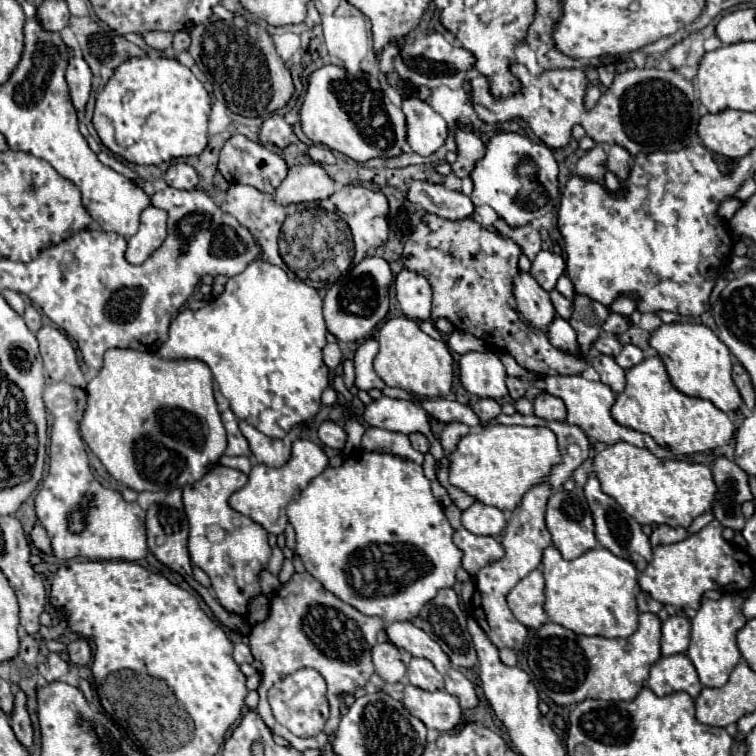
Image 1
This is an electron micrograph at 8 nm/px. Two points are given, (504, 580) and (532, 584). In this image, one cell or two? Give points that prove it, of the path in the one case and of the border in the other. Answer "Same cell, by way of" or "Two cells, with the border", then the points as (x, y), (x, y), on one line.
Two cells, with the border (530, 631), (512, 614), (506, 598), (510, 590), (522, 578), (540, 568)

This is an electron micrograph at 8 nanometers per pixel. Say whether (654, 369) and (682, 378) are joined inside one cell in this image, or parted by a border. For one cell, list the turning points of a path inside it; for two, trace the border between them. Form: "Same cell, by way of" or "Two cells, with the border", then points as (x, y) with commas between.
Two cells, with the border (658, 355), (664, 361), (666, 372), (668, 372), (672, 384), (680, 392), (688, 396), (710, 400), (716, 408), (730, 415)

